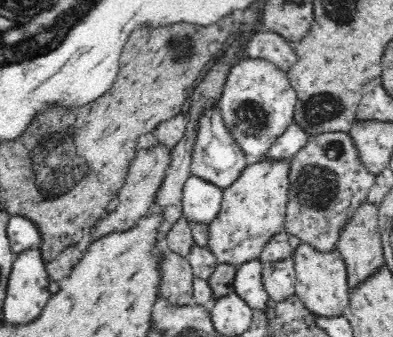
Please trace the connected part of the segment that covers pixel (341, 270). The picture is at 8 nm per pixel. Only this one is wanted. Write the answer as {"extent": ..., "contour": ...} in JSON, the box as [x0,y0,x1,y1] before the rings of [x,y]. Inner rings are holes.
{"extent":[293,243,350,317],"contour":[[[301,243],[293,250],[295,265],[295,294],[313,314],[320,317],[340,317],[350,299],[347,267],[337,248],[332,251],[316,251],[311,245]]]}

